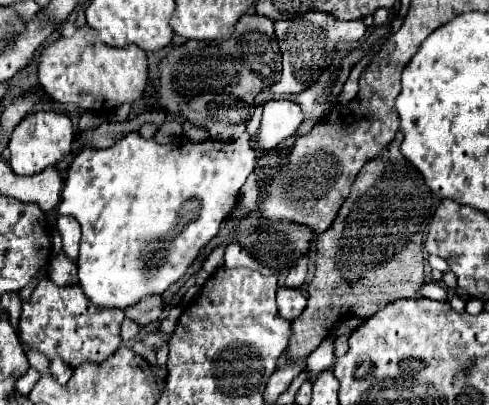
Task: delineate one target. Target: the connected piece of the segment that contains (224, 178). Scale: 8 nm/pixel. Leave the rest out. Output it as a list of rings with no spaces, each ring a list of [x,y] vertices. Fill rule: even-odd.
[[[131,132],[125,138],[117,140],[111,148],[105,148],[105,150],[95,148],[95,146],[83,146],[83,150],[75,156],[75,160],[69,166],[67,177],[64,180],[61,202],[59,208],[57,208],[59,214],[69,214],[81,224],[83,236],[81,236],[81,246],[79,246],[79,256],[77,256],[77,276],[79,276],[79,286],[83,288],[83,294],[97,306],[121,308],[121,310],[125,310],[129,306],[135,306],[135,302],[139,302],[145,296],[163,294],[173,282],[177,282],[187,272],[187,268],[193,264],[193,260],[201,252],[201,248],[207,246],[209,240],[217,234],[221,222],[233,210],[241,186],[245,184],[247,176],[253,172],[255,160],[257,160],[257,152],[251,148],[251,136],[247,132],[241,138],[231,140],[231,142],[205,140],[201,144],[193,144],[187,138],[175,138],[167,144],[159,144],[153,138],[149,138],[149,140],[143,138],[139,132]]]

